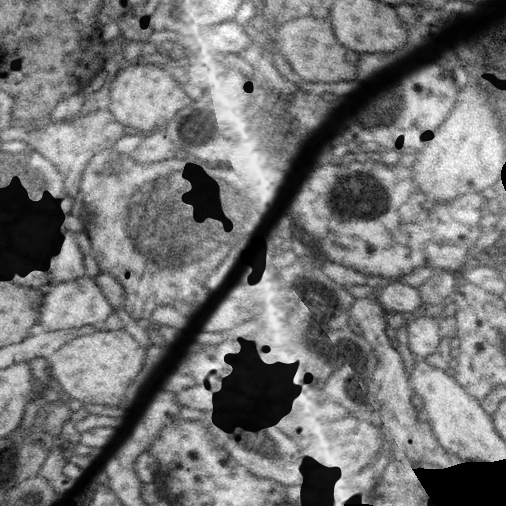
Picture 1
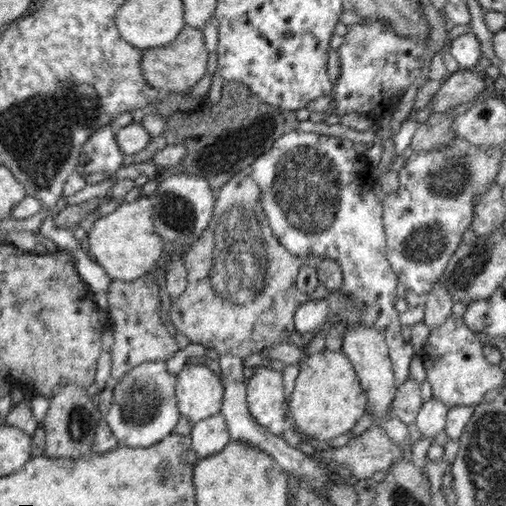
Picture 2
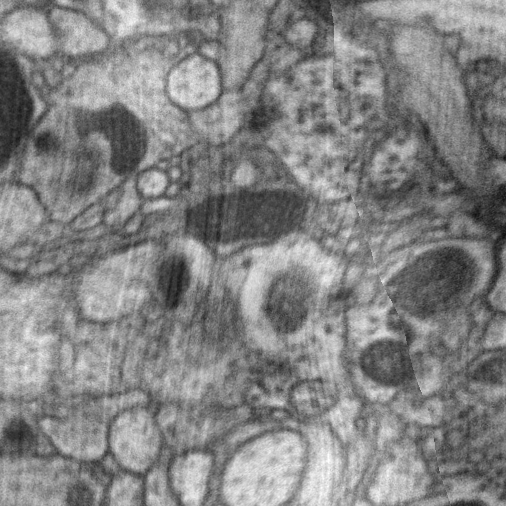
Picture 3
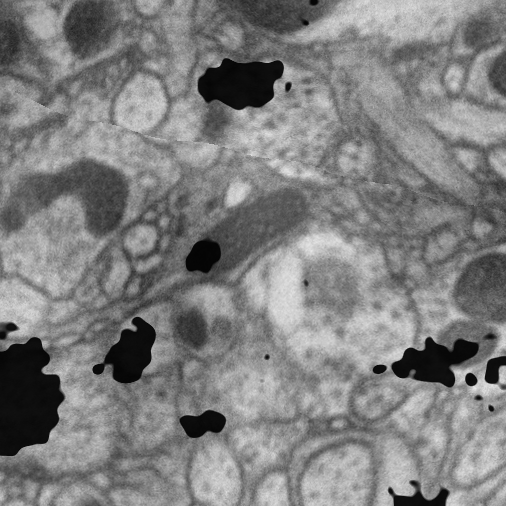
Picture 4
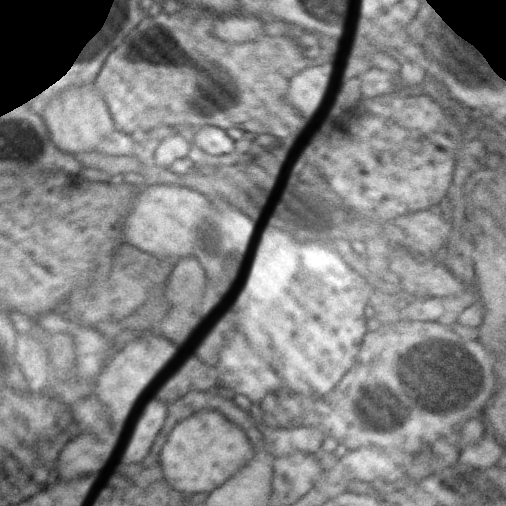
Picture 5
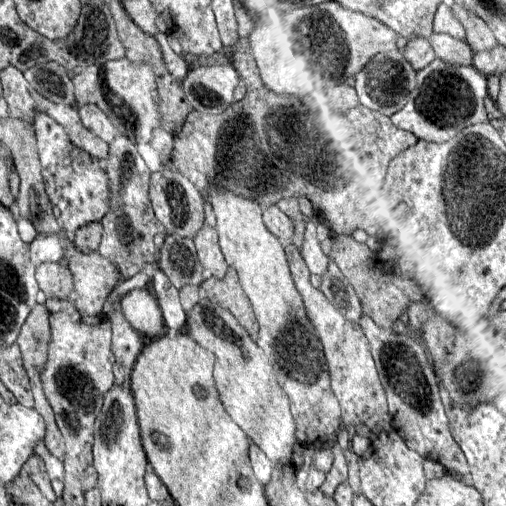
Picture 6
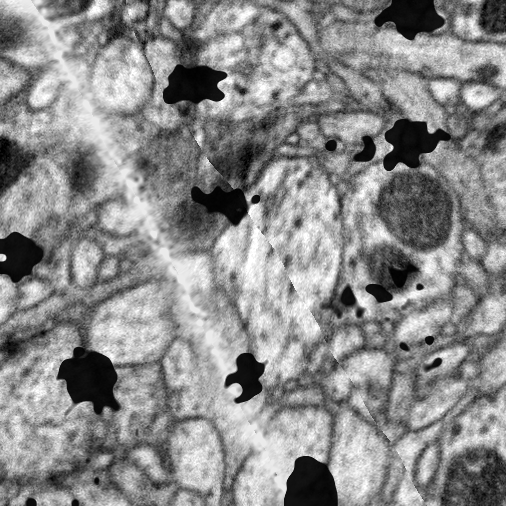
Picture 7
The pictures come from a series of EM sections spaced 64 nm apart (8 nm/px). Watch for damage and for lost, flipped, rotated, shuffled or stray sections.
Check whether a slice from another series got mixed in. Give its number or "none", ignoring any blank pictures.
6

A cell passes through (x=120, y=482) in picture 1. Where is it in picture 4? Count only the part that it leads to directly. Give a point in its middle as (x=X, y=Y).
(x=490, y=447)

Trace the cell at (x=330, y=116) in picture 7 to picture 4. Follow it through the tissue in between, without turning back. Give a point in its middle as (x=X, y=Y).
(x=440, y=214)

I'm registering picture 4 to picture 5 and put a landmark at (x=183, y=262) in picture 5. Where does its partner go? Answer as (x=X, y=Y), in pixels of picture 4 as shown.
(x=184, y=366)

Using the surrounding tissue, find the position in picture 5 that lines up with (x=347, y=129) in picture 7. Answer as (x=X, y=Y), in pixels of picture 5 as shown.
(x=416, y=275)

